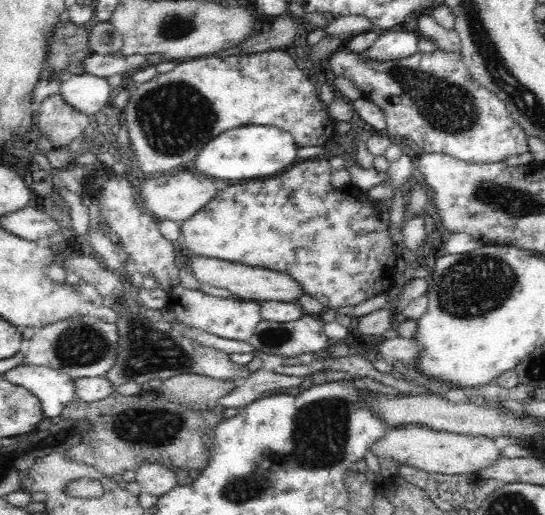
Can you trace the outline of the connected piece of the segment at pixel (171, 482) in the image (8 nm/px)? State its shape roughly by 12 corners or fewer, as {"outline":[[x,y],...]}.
{"outline":[[144,459],[135,472],[143,492],[163,496],[178,485],[177,470]]}

